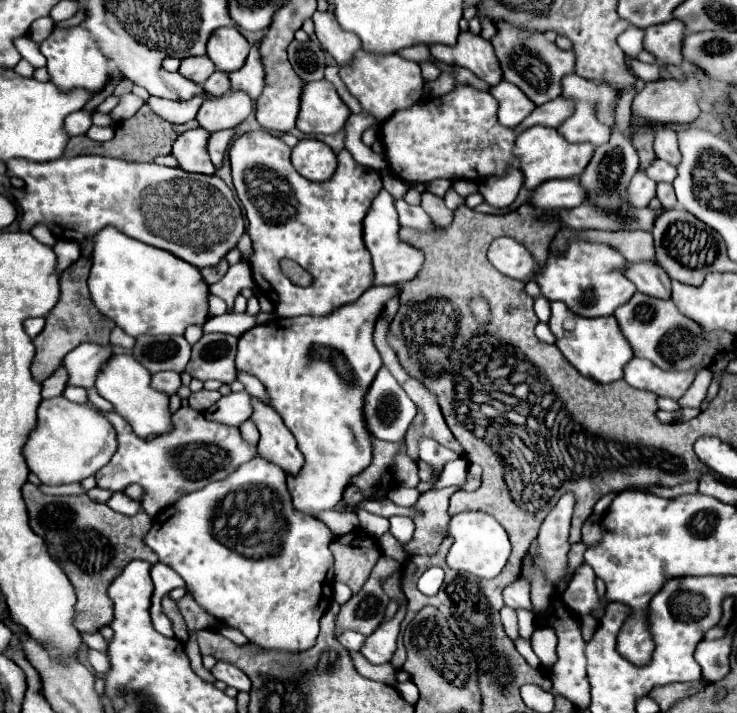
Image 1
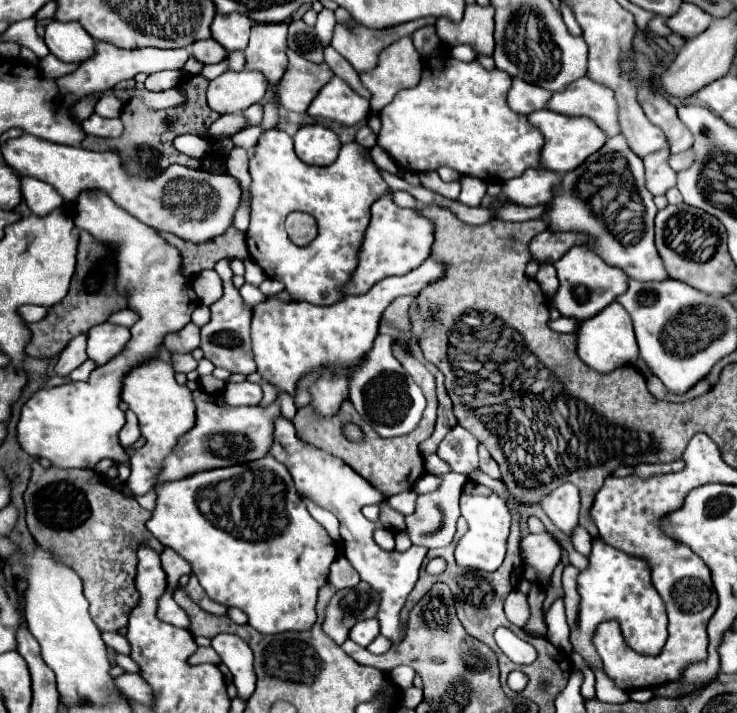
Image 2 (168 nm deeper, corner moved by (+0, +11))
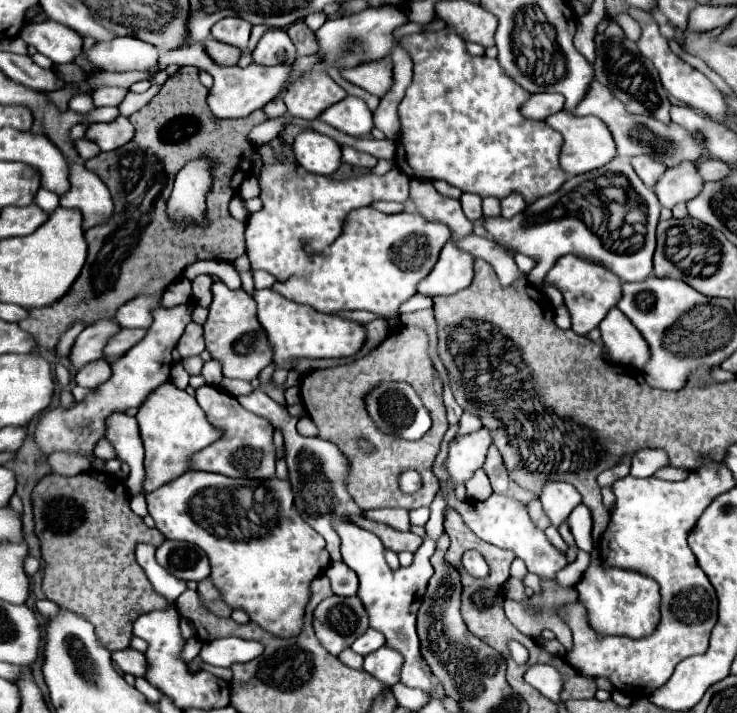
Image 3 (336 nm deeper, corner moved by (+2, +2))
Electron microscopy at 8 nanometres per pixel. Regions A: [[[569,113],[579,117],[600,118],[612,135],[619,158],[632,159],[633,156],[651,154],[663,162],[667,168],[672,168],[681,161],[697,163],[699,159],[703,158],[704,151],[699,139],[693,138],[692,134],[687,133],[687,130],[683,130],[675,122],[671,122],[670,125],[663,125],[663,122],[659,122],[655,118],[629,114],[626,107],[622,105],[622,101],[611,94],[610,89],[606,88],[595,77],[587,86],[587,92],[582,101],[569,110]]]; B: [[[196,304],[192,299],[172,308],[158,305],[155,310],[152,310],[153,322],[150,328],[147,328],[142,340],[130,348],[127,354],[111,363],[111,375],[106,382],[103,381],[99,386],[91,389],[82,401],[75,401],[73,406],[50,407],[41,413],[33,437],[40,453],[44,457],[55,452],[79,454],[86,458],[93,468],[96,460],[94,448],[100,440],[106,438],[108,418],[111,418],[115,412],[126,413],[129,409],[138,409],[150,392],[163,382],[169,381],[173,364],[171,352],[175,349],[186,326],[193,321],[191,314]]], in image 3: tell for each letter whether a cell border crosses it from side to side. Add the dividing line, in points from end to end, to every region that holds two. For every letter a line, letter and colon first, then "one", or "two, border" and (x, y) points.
A: one
B: one

